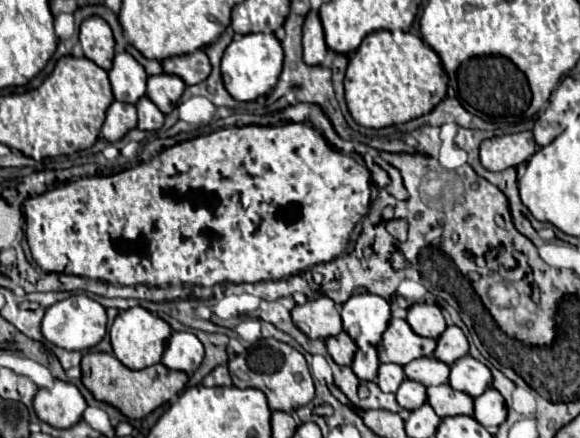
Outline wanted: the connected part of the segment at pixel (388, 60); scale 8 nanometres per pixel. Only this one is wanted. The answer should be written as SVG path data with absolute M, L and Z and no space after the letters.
M391 31L369 33L345 71L347 109L357 125L369 129L383 129L421 117L435 109L445 91L447 73L439 55L411 33L397 33L397 37Z

